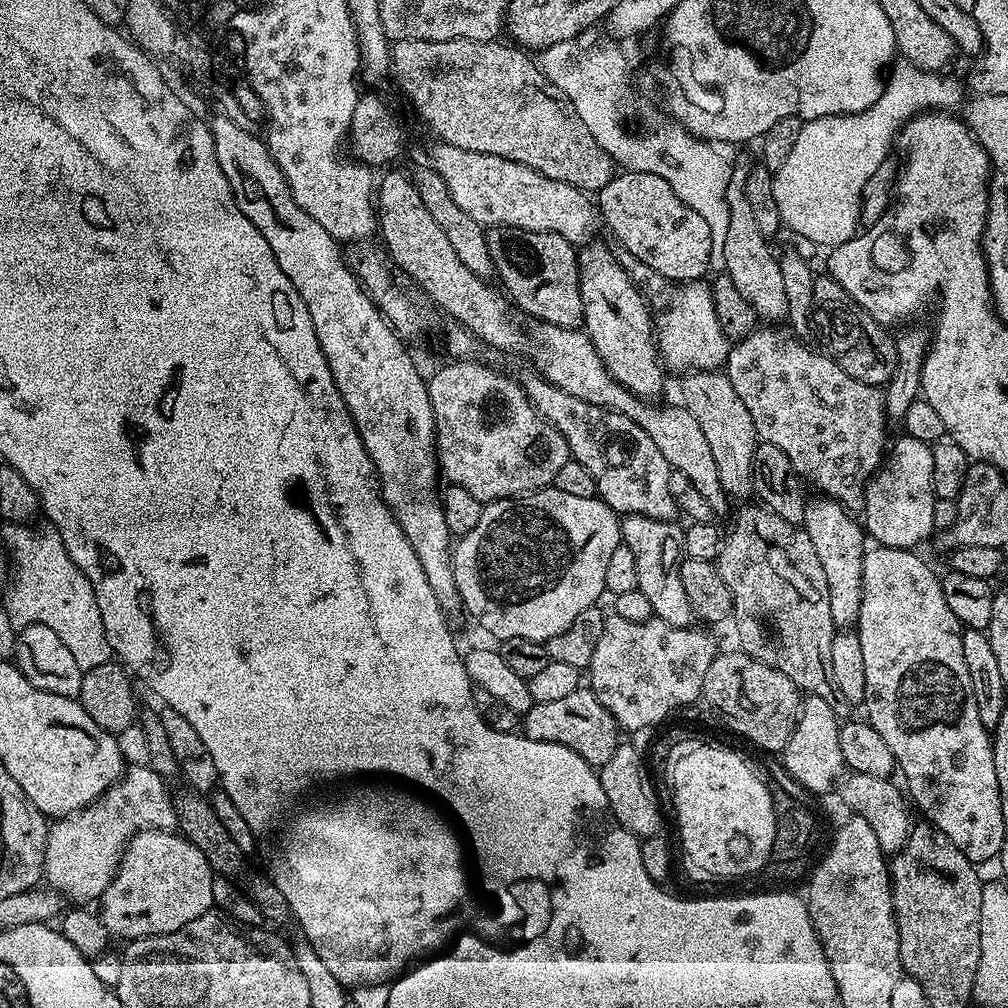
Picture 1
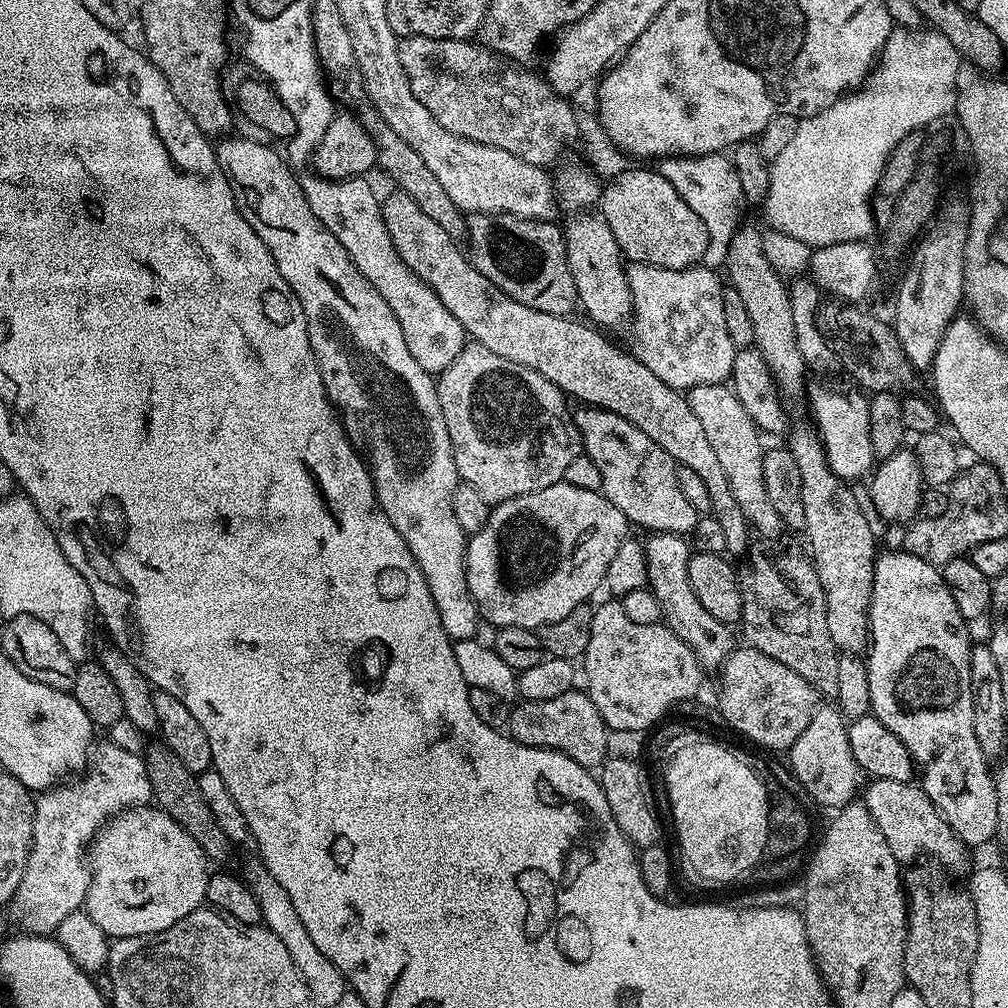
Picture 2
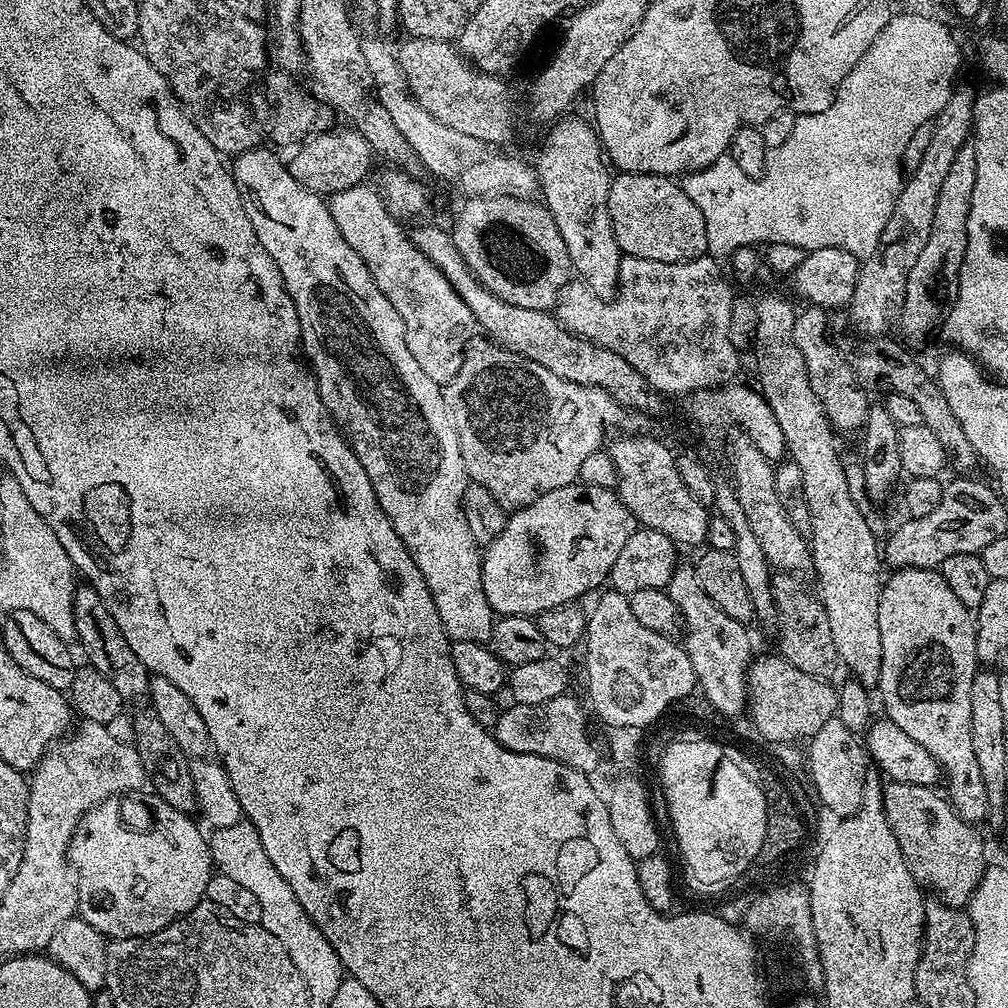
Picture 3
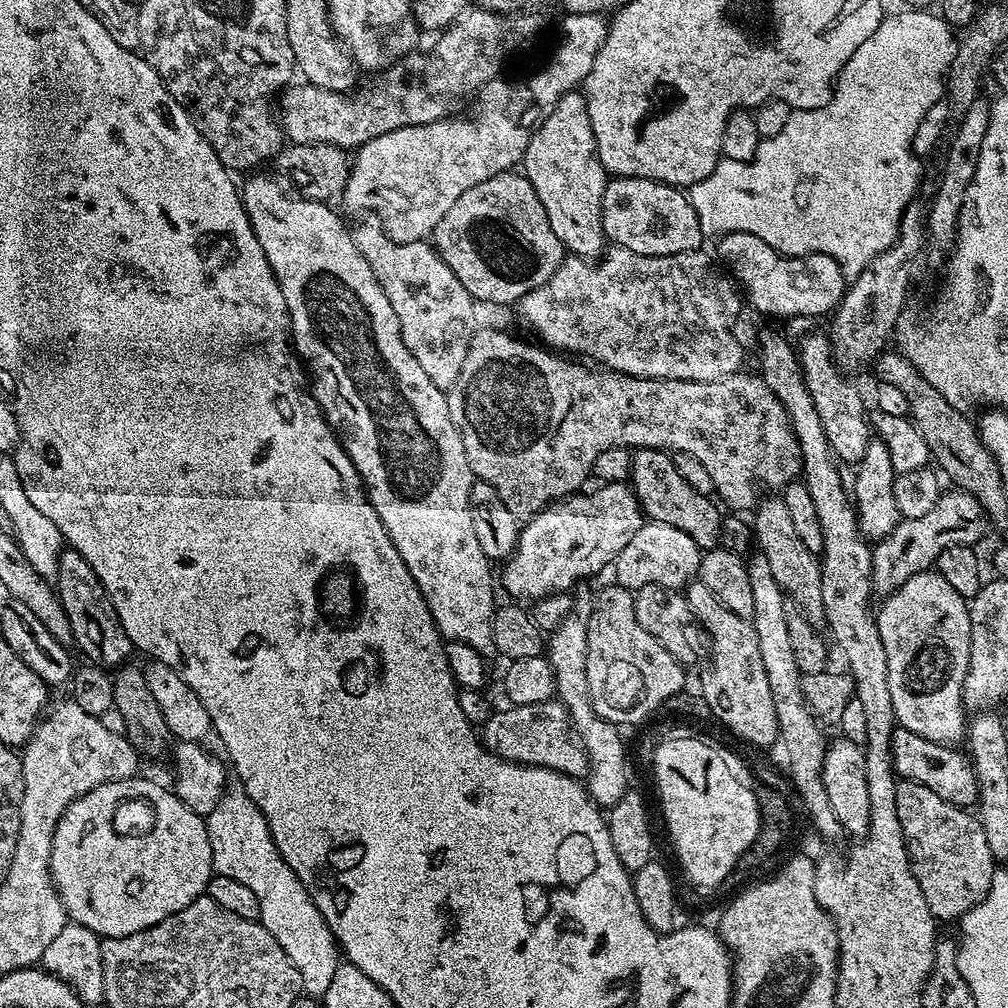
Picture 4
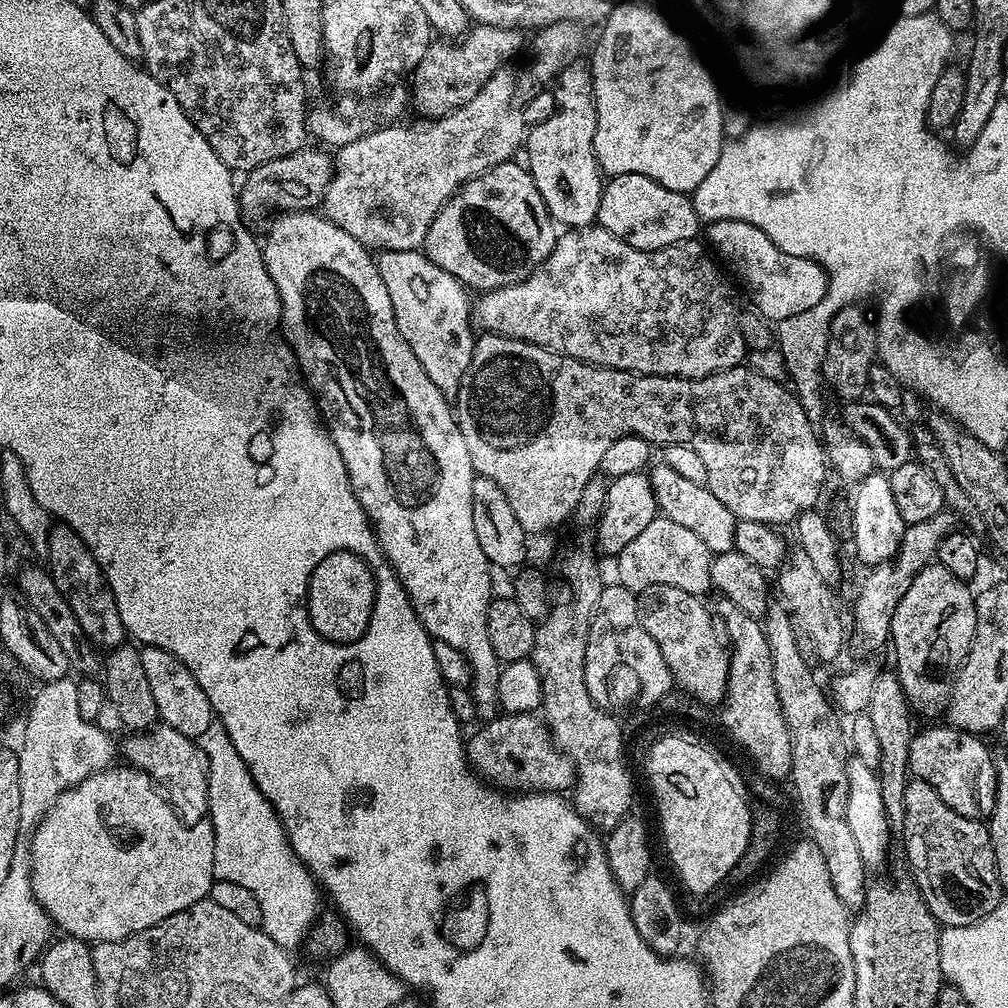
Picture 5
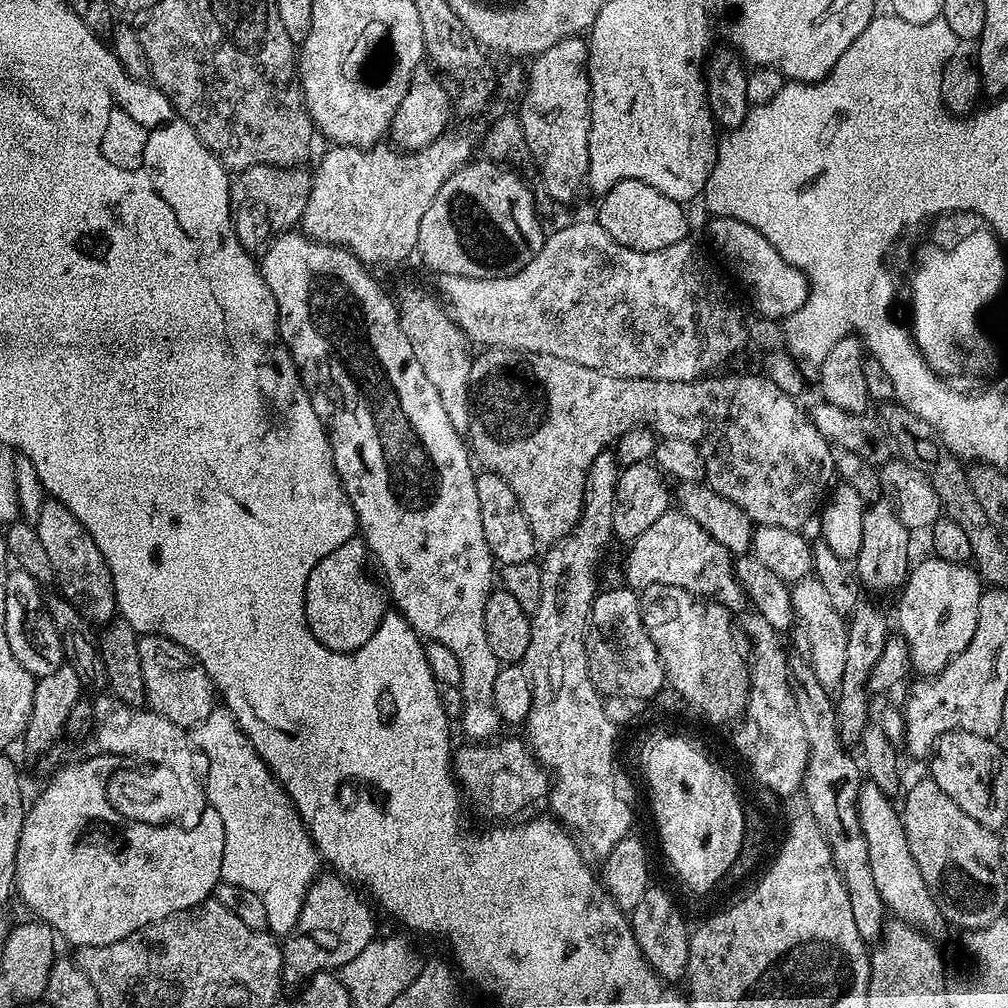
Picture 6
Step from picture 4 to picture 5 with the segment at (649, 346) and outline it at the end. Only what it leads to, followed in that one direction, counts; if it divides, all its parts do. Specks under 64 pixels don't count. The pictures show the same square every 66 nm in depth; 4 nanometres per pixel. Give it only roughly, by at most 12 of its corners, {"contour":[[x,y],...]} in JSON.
{"contour":[[568,230],[485,333],[704,380],[746,349],[701,244]]}

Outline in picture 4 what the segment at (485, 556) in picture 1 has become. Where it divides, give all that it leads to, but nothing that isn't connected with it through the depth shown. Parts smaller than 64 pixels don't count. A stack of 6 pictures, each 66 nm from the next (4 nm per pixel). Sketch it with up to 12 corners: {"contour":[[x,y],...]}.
{"contour":[[627,483],[547,505],[502,564],[520,602],[615,565],[646,517]]}

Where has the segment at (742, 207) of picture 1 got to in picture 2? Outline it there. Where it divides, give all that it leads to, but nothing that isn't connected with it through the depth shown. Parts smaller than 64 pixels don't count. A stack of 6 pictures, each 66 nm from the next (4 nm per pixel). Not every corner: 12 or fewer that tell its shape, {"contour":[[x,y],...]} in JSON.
{"contour":[[741,223],[726,276],[785,397],[804,384],[789,285]]}

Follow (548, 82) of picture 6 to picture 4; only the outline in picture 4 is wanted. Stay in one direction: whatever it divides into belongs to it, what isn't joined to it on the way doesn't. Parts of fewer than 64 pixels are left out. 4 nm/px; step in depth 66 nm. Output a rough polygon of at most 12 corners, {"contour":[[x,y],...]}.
{"contour":[[583,91],[533,131],[522,175],[571,255],[605,251],[610,176]]}

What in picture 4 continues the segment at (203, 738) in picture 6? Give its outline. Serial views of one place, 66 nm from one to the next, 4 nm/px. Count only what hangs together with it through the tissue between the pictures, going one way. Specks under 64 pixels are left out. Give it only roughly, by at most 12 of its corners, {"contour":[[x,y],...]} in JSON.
{"contour":[[228,790],[206,823],[213,873],[323,998],[342,953],[262,810]]}

